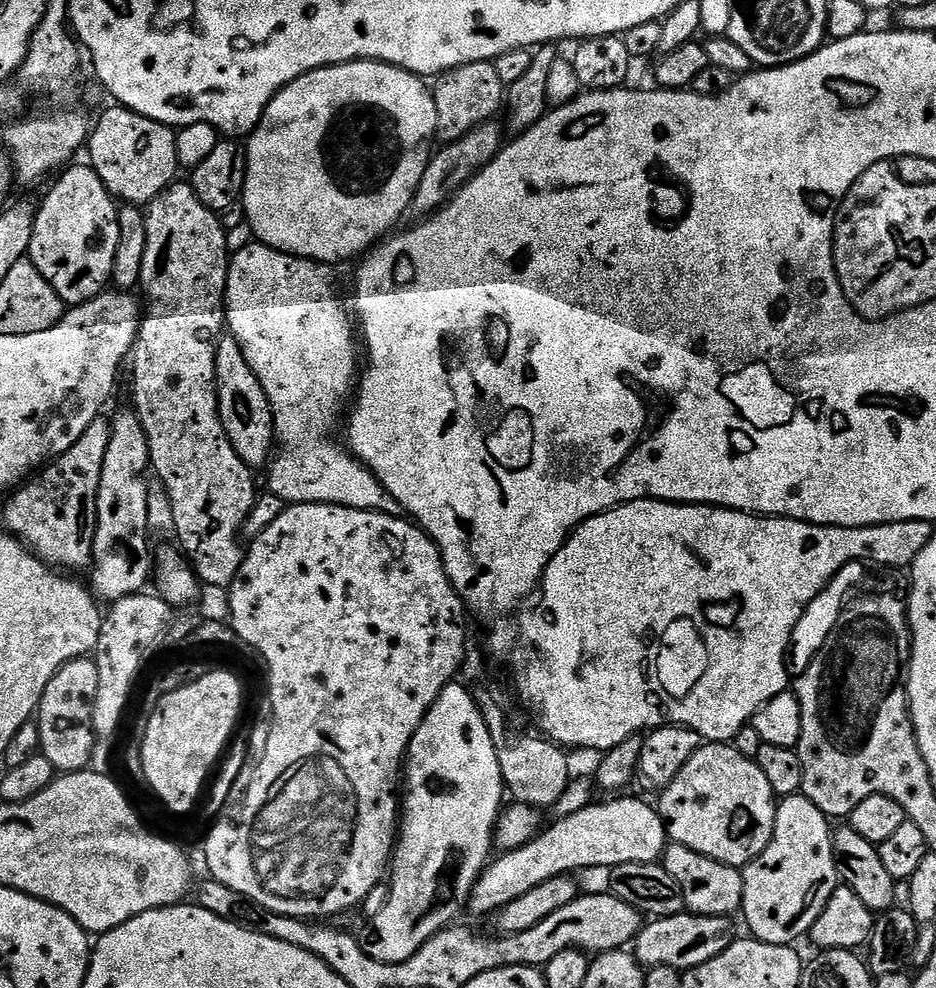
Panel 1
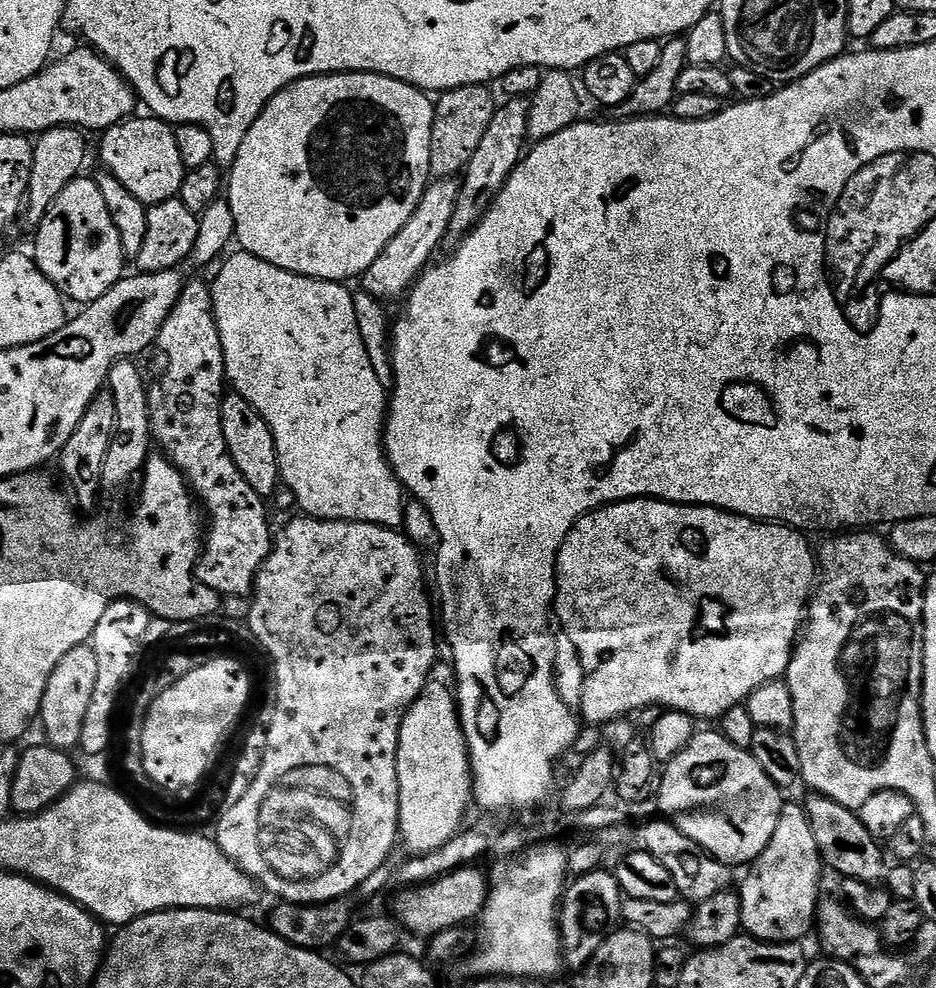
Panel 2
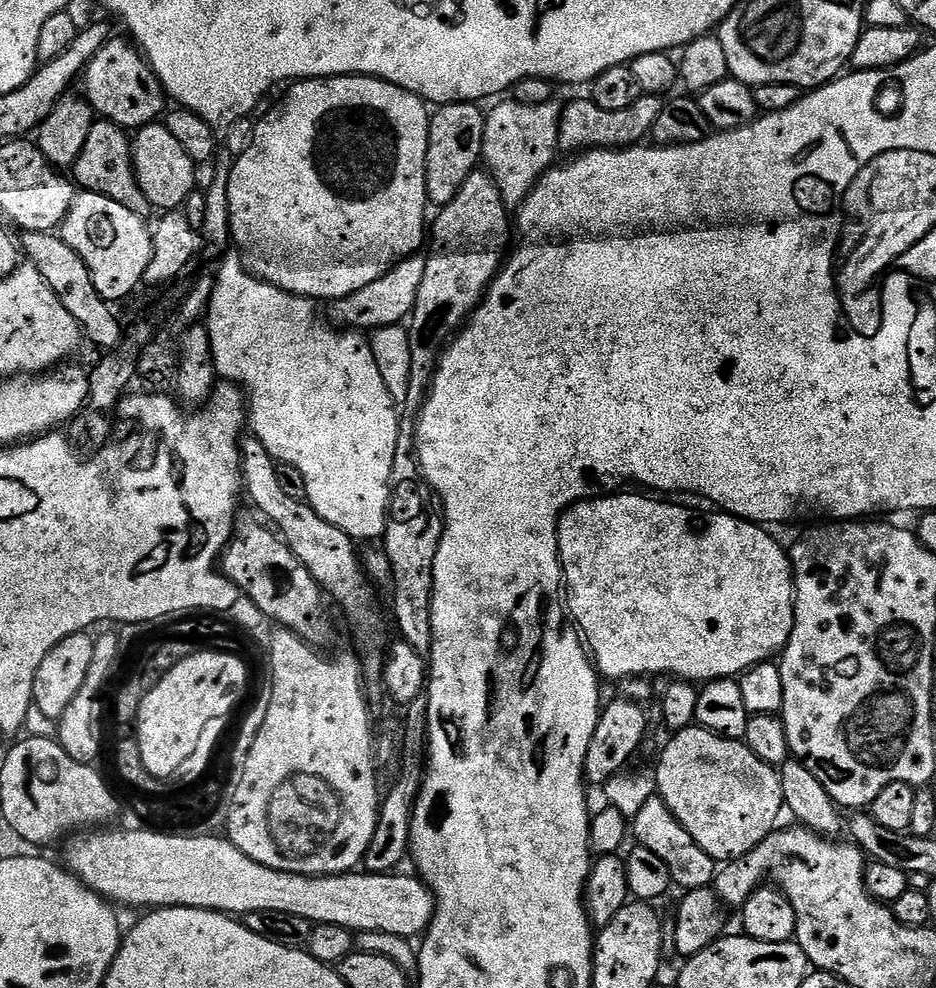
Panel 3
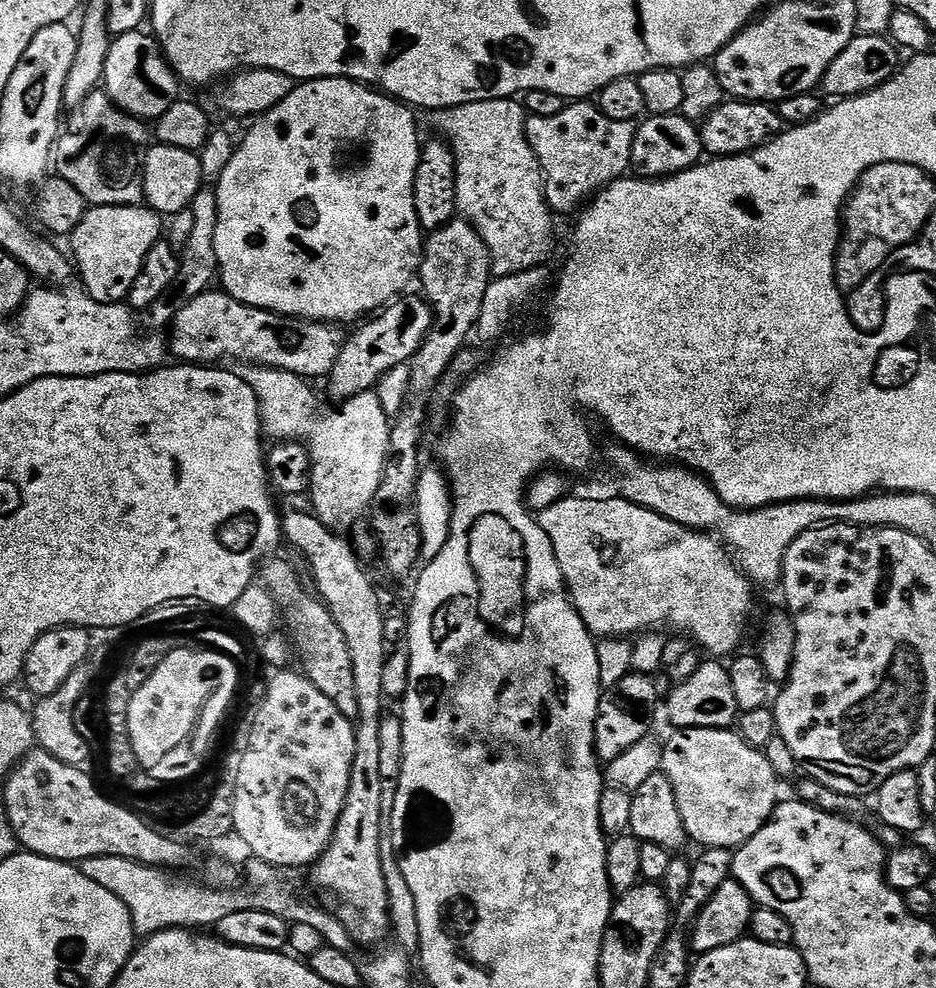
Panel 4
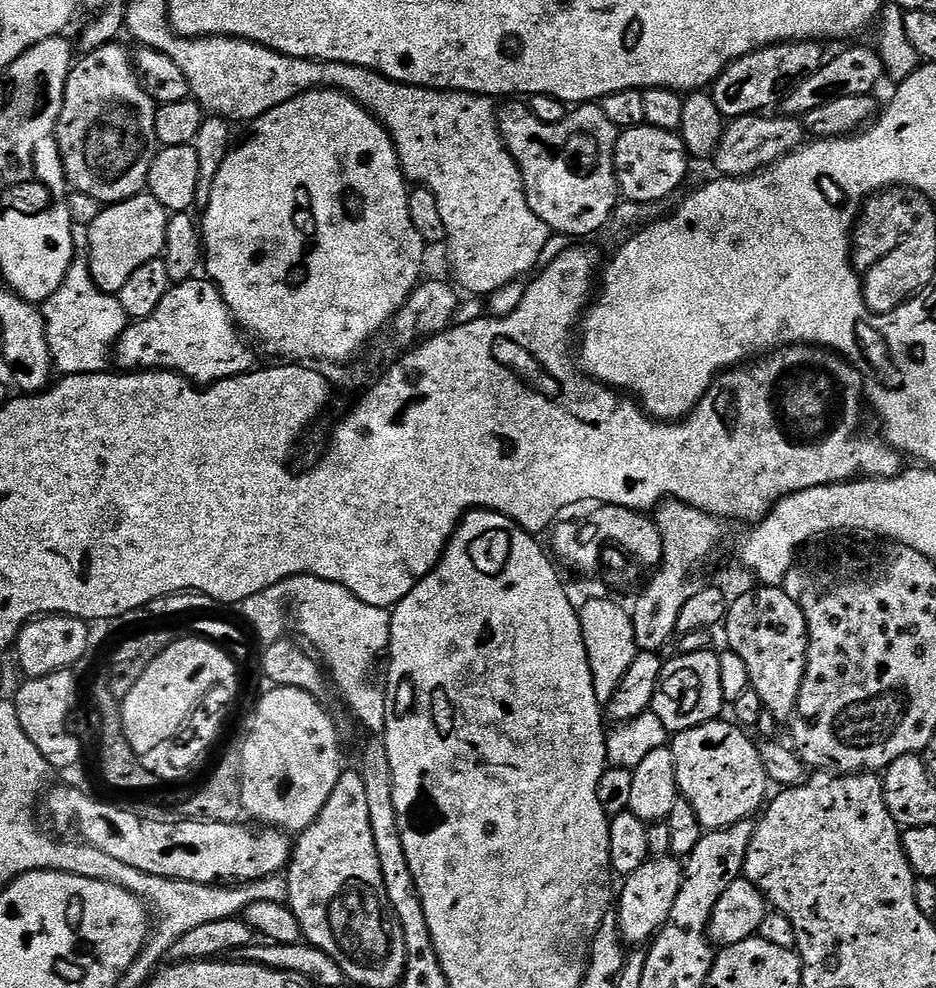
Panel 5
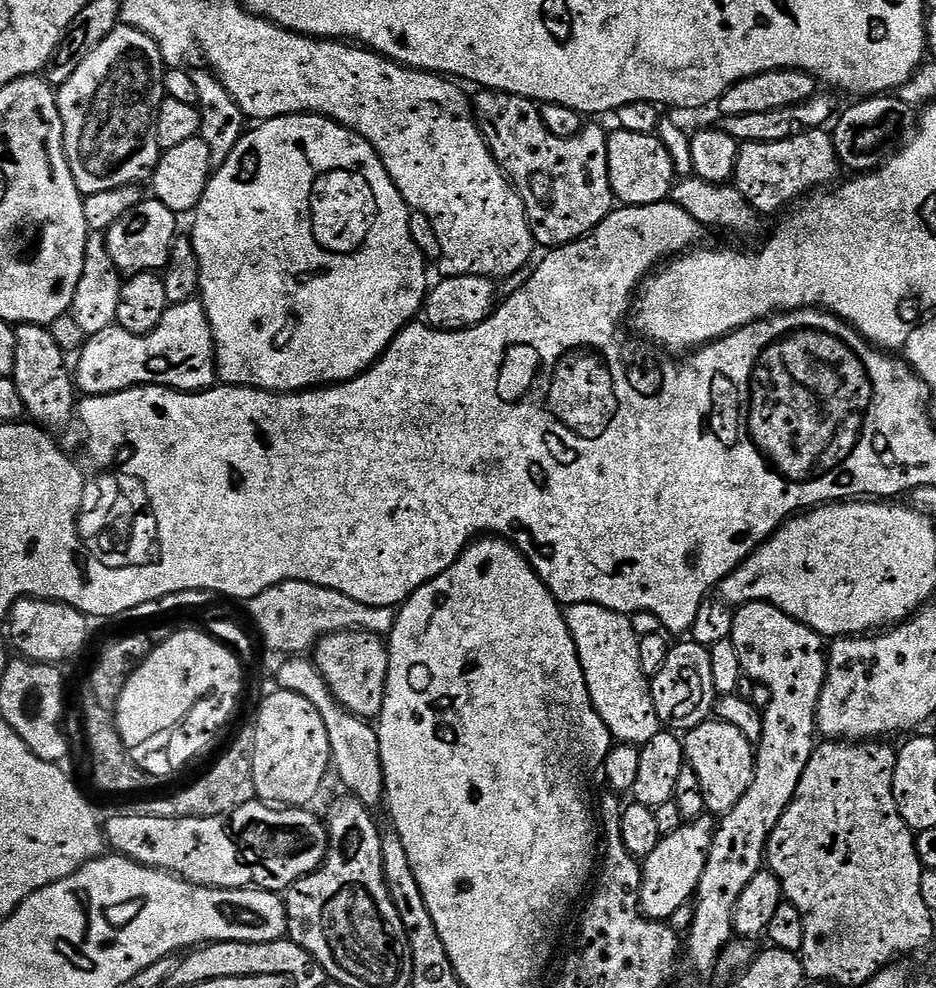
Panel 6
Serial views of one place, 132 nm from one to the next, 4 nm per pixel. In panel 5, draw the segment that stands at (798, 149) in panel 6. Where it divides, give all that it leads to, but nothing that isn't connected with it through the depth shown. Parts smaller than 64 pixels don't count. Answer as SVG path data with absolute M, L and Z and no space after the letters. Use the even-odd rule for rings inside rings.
M757 114L755 116L735 117L725 127L722 142L714 157L714 165L721 177L749 178L756 173L771 168L784 156L790 156L805 143L804 125L799 119L776 114Z

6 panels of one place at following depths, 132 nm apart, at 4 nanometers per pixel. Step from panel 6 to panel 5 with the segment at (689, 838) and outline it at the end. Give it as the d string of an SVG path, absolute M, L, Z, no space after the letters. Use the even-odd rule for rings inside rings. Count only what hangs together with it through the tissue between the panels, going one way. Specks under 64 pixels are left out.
M671 855L650 858L623 881L624 889L618 892L618 923L621 937L629 945L647 945L666 918L670 918L670 909L678 898L678 890L682 890L682 878L685 875L684 864L672 859Z

